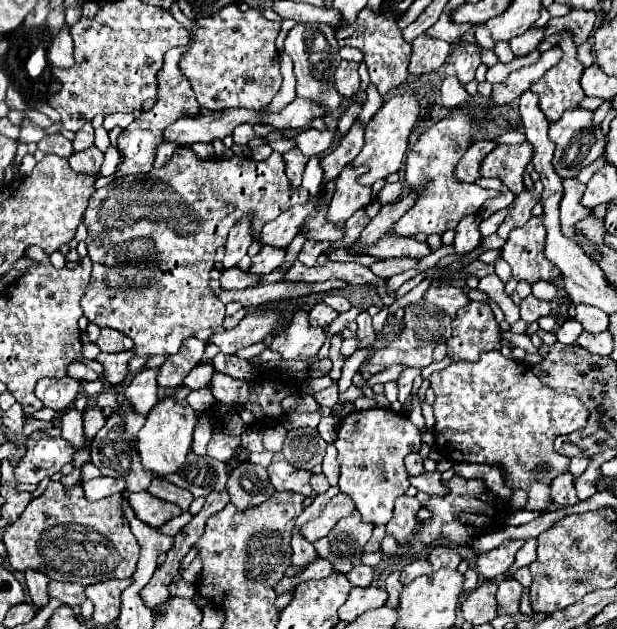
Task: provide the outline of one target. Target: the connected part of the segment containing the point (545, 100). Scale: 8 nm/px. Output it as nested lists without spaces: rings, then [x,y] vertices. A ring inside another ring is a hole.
[[[563,32],[557,42],[563,56],[559,64],[549,68],[541,80],[533,82],[531,90],[539,96],[539,106],[549,122],[557,122],[565,110],[573,110],[585,98],[579,84],[583,64],[577,60],[577,44],[571,32]]]

